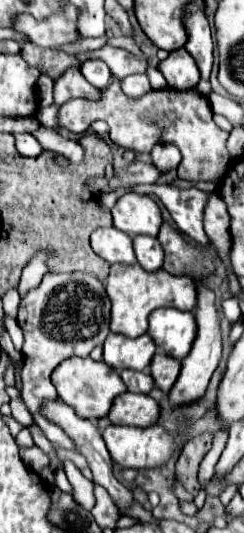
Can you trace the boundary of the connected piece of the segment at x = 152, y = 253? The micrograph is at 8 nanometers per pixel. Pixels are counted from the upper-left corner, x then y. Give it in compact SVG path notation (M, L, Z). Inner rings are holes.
M137 235L133 239L133 247L135 247L137 261L141 263L141 267L145 271L157 271L157 269L161 269L161 265L163 265L163 253L161 253L161 245L159 245L157 237Z

